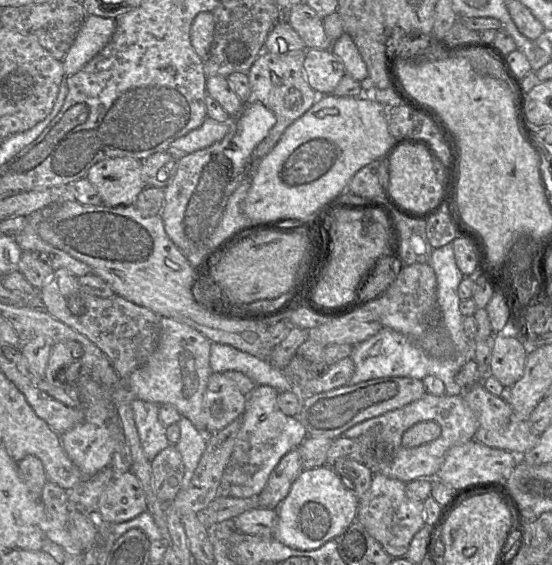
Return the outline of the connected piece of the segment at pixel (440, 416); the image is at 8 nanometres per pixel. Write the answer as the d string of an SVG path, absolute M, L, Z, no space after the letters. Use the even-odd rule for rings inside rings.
M426 392L420 399L399 409L352 426L342 436L358 438L362 435L360 441L363 445L364 465L373 474L379 473L408 483L419 478L434 478L446 452L474 439L477 428L477 418L461 394L436 396ZM424 421L437 422L441 428L440 436L417 447L404 447L401 443L404 432L416 423Z

